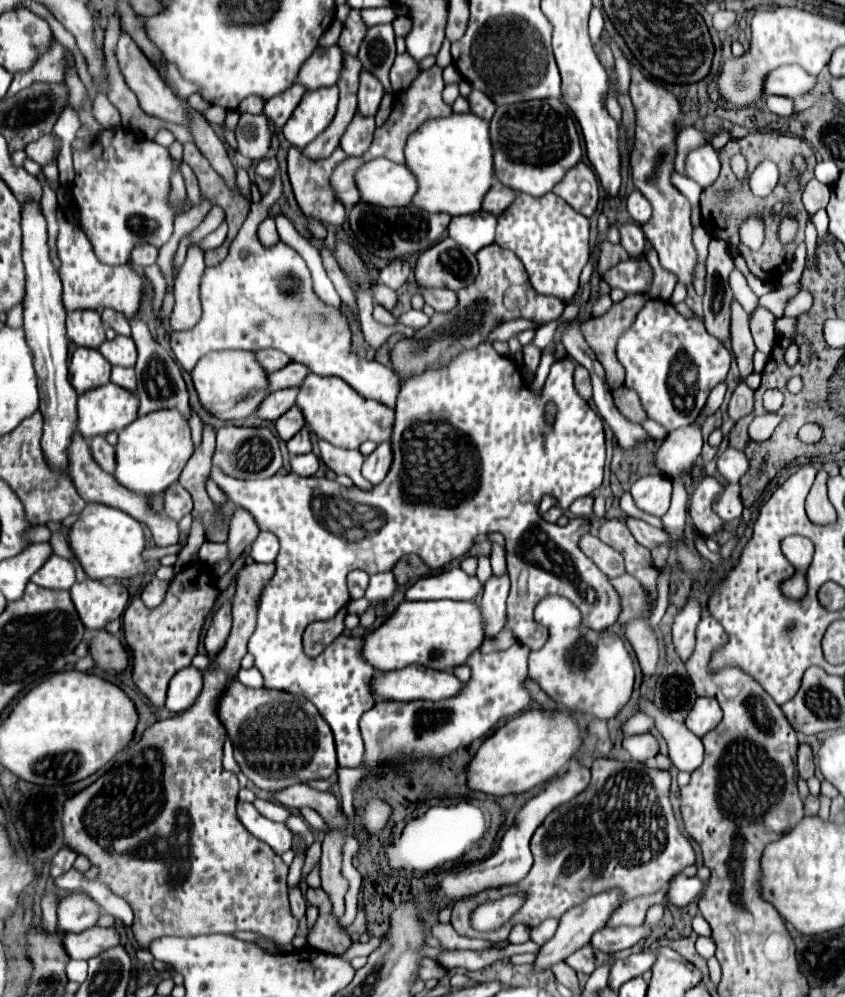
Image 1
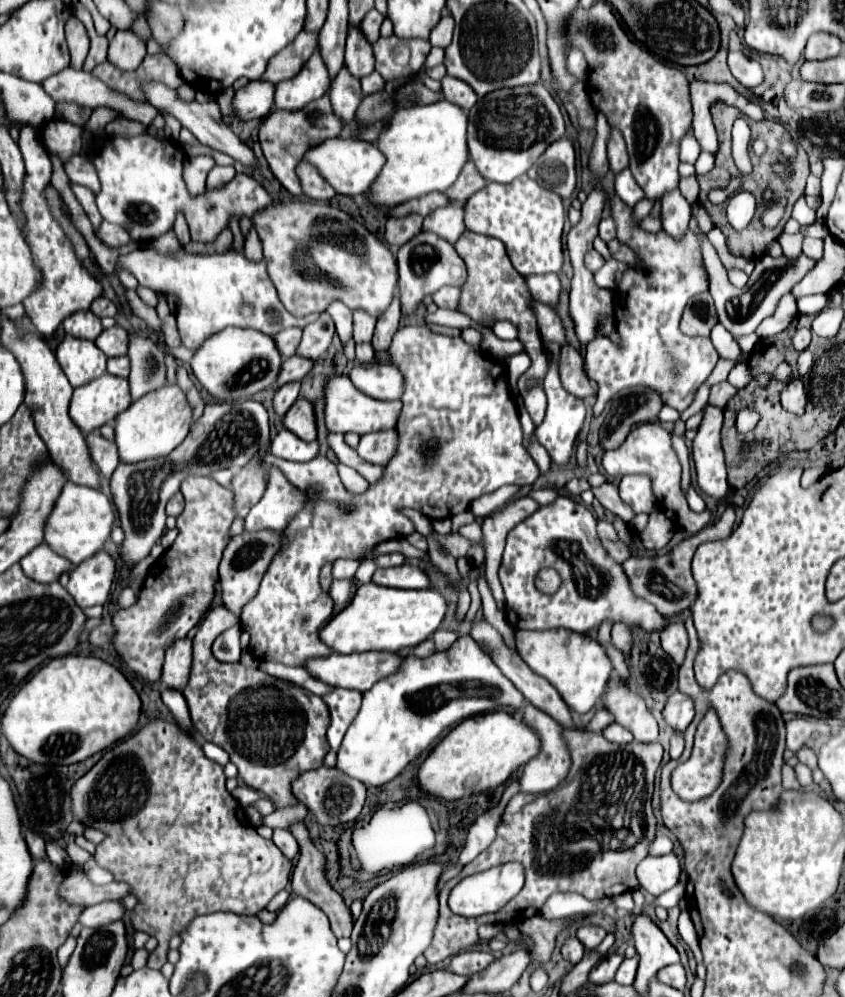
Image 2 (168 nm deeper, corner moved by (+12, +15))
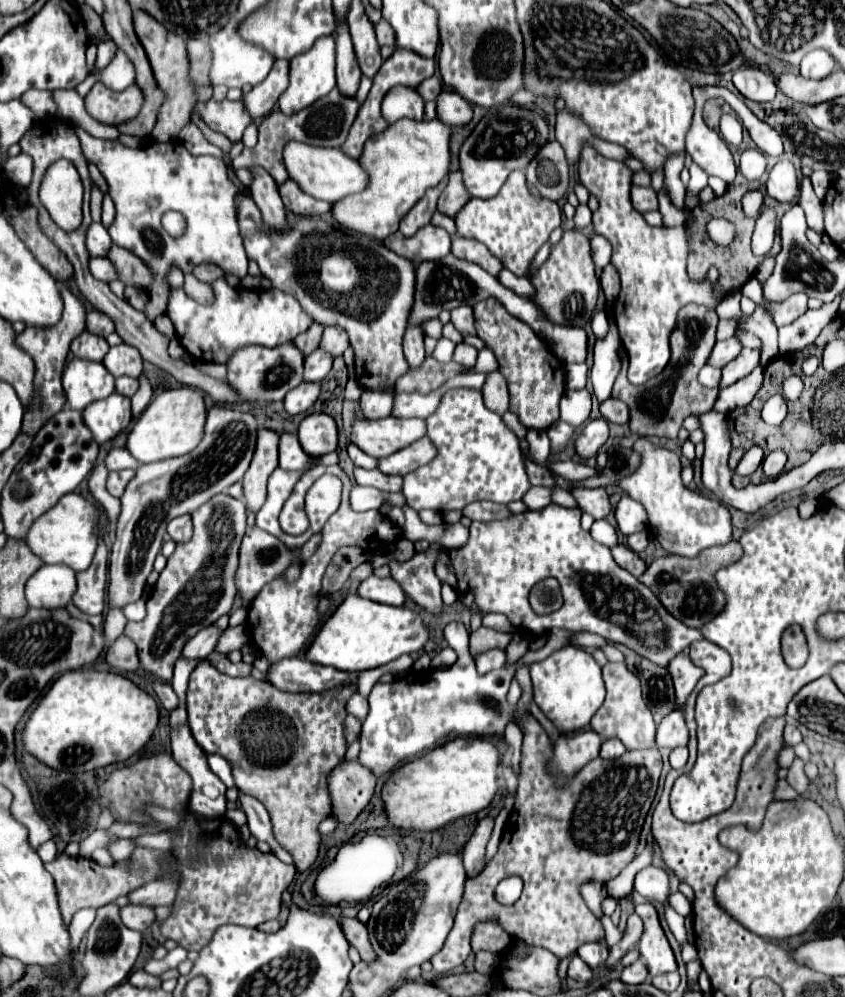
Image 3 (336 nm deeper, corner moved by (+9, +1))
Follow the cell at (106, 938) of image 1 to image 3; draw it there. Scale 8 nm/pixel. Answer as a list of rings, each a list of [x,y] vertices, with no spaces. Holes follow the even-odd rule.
[[[127,905],[121,907],[121,921],[125,921],[125,927],[145,931],[153,921],[153,909],[151,907],[139,907],[139,905]]]

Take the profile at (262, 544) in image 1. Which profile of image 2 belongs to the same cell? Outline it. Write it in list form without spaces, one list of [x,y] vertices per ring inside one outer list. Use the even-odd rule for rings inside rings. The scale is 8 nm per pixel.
[[[270,467],[270,479],[264,497],[250,509],[246,517],[246,531],[288,527],[292,515],[304,507],[304,493],[300,493],[278,467]]]

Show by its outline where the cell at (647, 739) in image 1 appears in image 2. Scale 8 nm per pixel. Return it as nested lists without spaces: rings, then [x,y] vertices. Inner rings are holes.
[[[610,723],[610,725],[602,731],[602,735],[604,735],[608,741],[612,741],[612,743],[630,743],[630,741],[632,741],[632,733],[630,733],[628,729],[624,729],[622,725],[618,725],[618,723]]]

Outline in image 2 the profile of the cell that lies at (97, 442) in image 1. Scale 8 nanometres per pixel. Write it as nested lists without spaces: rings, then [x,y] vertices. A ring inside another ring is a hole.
[[[90,433],[90,435],[86,435],[86,439],[88,439],[88,445],[90,445],[92,461],[96,463],[100,475],[104,479],[110,479],[110,475],[114,473],[114,469],[120,463],[116,445],[112,441],[106,441],[100,433]]]

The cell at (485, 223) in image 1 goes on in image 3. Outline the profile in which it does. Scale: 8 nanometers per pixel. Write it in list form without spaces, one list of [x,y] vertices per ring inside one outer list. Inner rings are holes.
[[[421,227],[417,235],[411,239],[403,237],[399,231],[389,235],[383,241],[385,247],[389,247],[393,253],[409,259],[409,261],[435,261],[451,253],[451,235],[447,231],[441,231],[441,227]]]

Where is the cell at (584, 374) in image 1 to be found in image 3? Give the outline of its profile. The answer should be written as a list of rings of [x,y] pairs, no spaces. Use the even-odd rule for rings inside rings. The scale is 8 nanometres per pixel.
[[[613,397],[600,403],[599,410],[602,416],[611,423],[627,423],[629,421],[629,409],[623,401]]]

